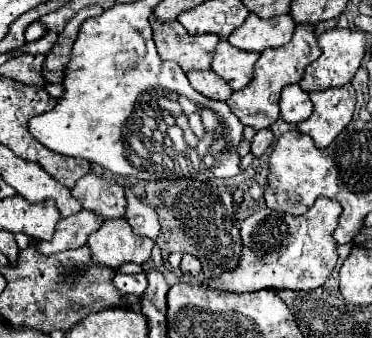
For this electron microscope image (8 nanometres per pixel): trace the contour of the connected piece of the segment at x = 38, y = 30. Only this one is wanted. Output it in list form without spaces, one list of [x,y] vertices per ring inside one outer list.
[[[35,21],[35,23],[31,23],[31,25],[27,27],[27,31],[25,31],[25,39],[27,39],[27,41],[35,41],[35,39],[43,37],[45,33],[47,33],[47,27],[41,25],[39,21]]]

